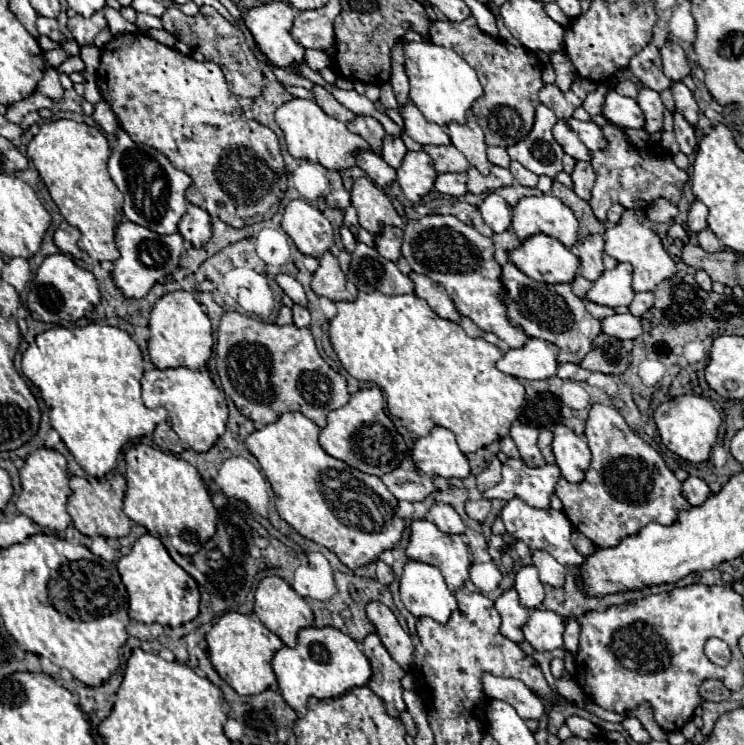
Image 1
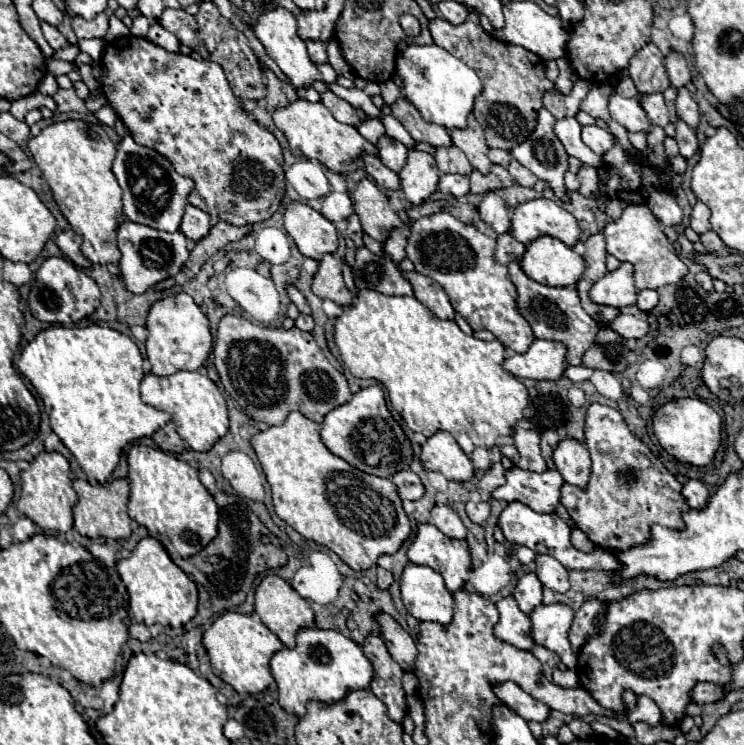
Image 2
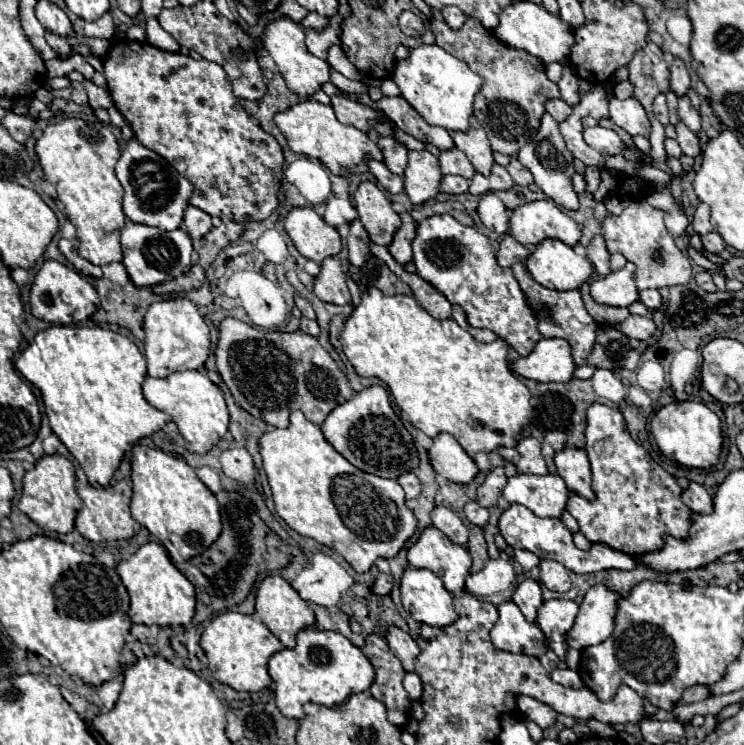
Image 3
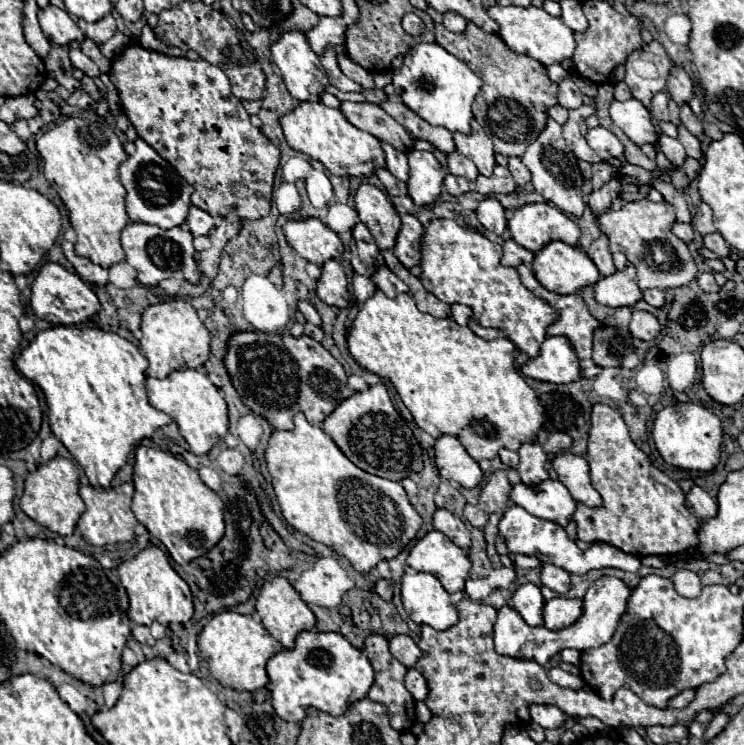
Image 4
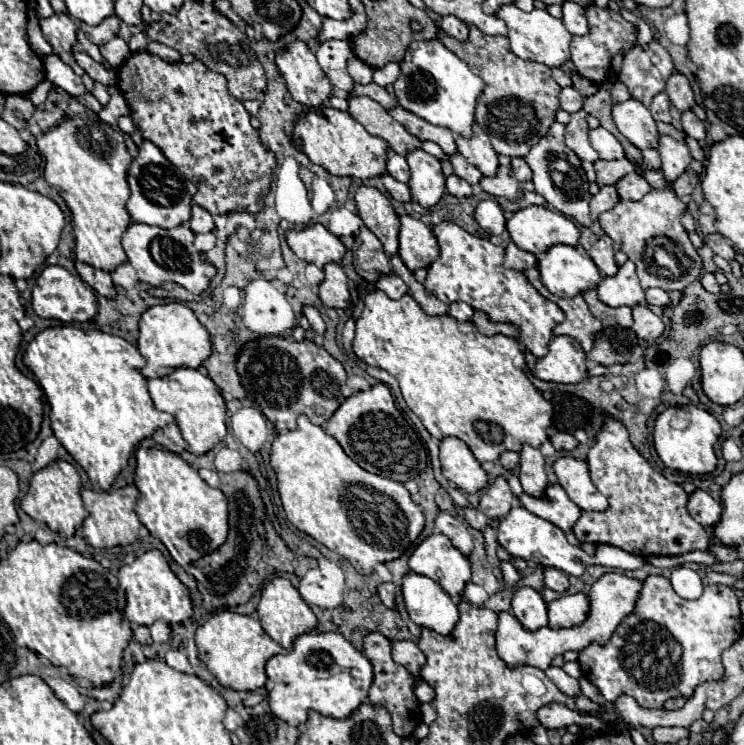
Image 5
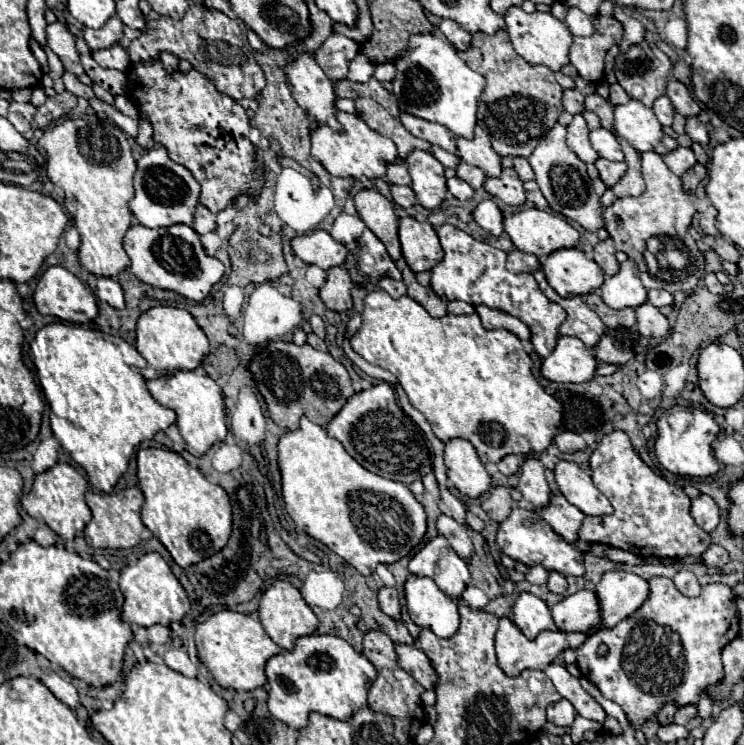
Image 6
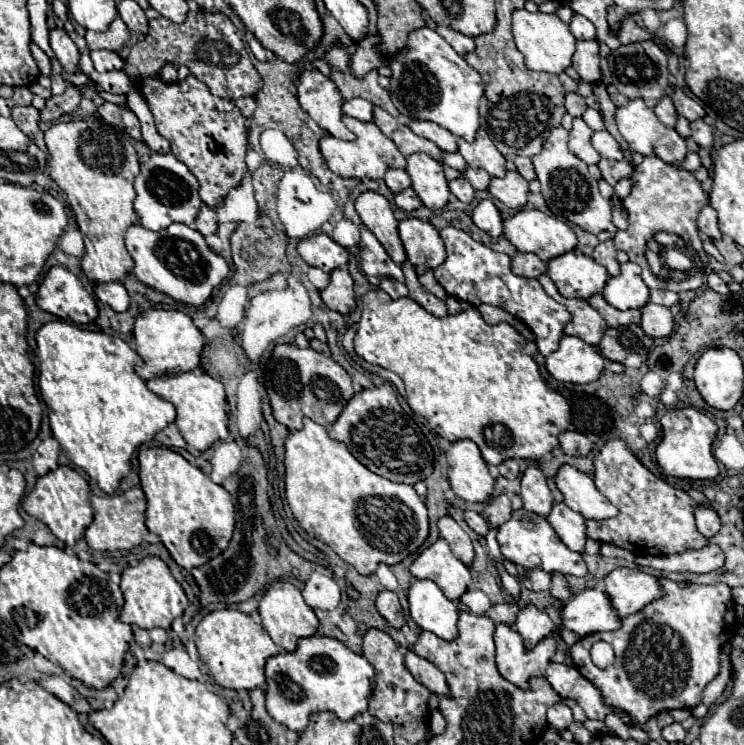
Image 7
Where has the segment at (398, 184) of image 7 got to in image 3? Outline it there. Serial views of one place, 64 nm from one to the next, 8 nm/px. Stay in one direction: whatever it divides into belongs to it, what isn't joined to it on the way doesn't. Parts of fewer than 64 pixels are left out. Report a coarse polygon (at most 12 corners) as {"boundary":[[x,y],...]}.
{"boundary":[[378,136],[384,164],[402,176],[408,150],[392,136]]}

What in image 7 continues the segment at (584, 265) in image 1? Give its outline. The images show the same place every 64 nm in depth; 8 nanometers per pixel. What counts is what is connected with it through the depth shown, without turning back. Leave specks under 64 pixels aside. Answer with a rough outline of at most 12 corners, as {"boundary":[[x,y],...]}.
{"boundary":[[612,240],[600,242],[592,258],[610,276],[620,274]]}

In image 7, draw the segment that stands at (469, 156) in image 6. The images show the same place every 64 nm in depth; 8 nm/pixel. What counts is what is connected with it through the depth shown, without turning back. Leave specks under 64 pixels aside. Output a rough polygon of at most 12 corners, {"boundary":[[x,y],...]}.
{"boundary":[[484,130],[474,142],[458,138],[458,152],[468,166],[502,178],[504,156]]}

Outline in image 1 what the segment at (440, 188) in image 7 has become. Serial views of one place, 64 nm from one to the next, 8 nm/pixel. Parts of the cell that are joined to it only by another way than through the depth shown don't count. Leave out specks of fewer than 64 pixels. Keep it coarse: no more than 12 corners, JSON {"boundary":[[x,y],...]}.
{"boundary":[[406,152],[396,174],[404,196],[418,202],[436,178],[432,158]]}

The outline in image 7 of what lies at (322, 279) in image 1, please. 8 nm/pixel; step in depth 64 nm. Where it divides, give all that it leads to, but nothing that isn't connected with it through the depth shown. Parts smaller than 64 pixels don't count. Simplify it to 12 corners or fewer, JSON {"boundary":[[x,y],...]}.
{"boundary":[[332,270],[320,292],[324,304],[340,314],[356,308],[354,282],[346,270]]}

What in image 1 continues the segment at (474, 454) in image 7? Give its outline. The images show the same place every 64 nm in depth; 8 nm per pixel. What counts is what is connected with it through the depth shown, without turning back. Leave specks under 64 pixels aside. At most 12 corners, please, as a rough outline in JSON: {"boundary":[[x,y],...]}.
{"boundary":[[434,426],[414,440],[420,472],[446,480],[470,474],[454,434]]}

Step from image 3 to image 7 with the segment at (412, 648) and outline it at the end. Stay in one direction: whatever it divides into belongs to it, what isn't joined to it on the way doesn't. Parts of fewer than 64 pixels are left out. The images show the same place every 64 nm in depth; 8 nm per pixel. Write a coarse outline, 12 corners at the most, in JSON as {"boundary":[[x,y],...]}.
{"boundary":[[416,652],[404,654],[410,674],[434,694],[448,694],[444,674]]}

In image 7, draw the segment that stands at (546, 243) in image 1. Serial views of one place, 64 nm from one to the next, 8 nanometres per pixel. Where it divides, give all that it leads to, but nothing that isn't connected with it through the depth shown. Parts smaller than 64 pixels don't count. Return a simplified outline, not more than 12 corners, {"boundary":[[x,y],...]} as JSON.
{"boundary":[[566,252],[546,262],[564,298],[602,292],[608,272],[590,256]]}

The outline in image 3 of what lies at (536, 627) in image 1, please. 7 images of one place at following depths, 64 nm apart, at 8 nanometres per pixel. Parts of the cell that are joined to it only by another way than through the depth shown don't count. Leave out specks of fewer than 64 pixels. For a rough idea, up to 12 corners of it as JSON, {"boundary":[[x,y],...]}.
{"boundary":[[548,600],[536,624],[566,662],[566,636],[578,614],[572,600]]}

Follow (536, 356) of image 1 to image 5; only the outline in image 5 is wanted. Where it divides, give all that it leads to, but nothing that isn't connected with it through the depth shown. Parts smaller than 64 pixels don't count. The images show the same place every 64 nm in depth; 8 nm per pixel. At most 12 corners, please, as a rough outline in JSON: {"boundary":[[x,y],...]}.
{"boundary":[[554,336],[532,374],[548,382],[586,378],[582,348]]}

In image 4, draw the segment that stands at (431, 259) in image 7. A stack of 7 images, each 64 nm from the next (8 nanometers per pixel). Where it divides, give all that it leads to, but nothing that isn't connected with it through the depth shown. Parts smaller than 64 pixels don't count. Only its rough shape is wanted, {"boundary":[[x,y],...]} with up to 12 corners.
{"boundary":[[402,214],[392,248],[394,256],[412,268],[420,262],[422,224]]}

